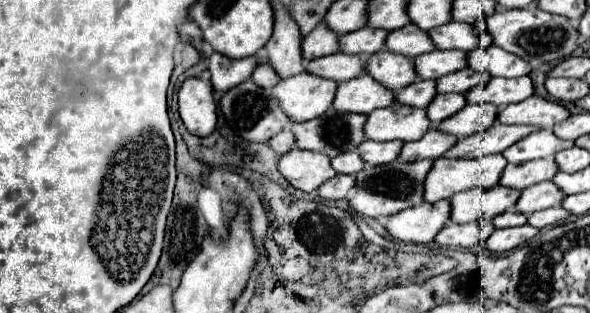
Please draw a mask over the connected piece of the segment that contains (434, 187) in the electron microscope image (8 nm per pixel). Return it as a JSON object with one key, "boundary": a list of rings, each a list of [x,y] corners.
{"boundary":[[[491,155],[481,159],[441,157],[433,163],[431,171],[425,177],[423,199],[427,203],[435,203],[471,187],[493,187],[499,181],[505,165],[507,161],[503,155]]]}

